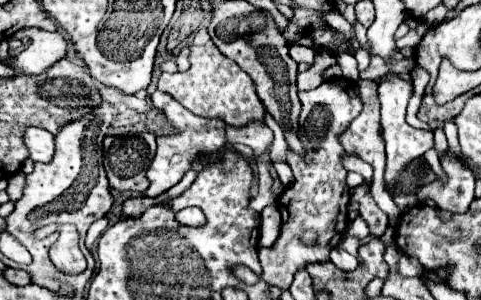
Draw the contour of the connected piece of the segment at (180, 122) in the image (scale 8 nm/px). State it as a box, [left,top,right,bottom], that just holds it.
[142,91,226,199]

